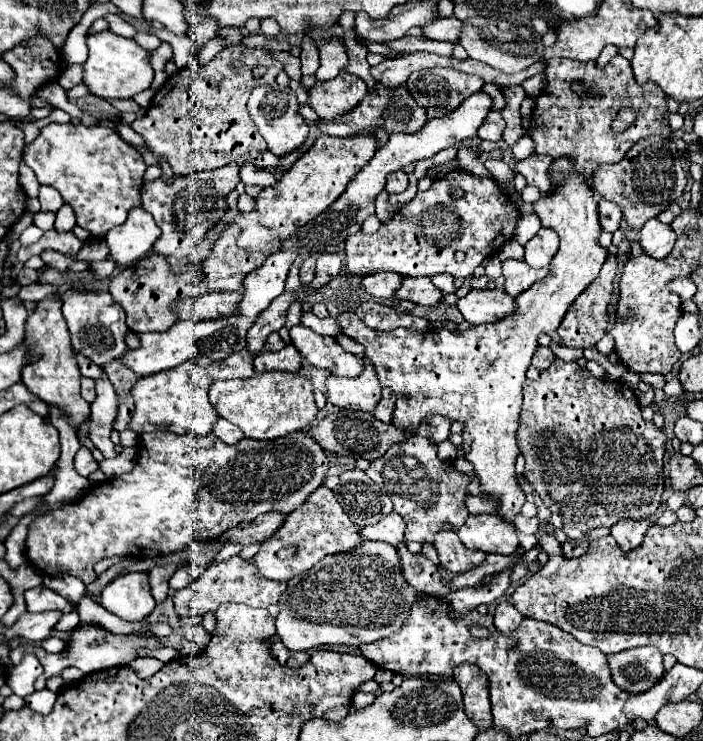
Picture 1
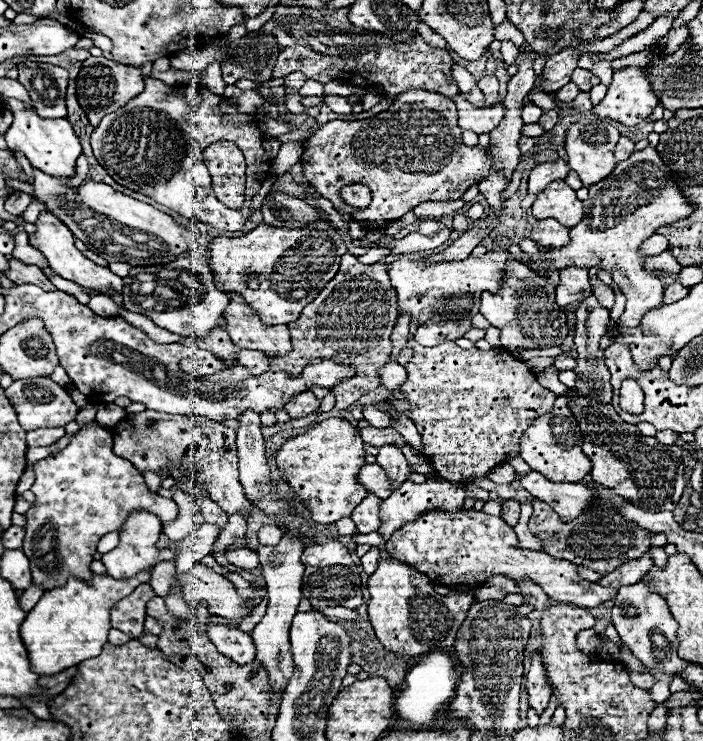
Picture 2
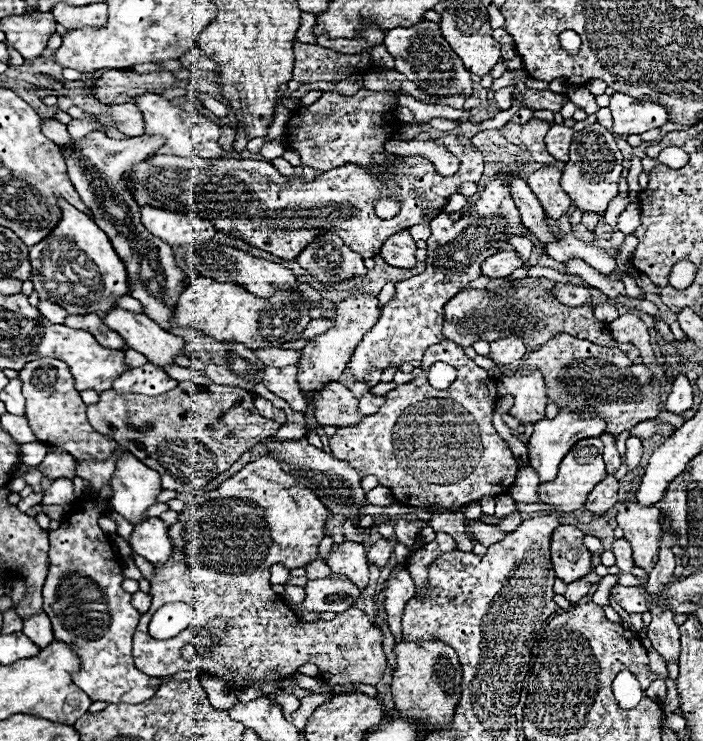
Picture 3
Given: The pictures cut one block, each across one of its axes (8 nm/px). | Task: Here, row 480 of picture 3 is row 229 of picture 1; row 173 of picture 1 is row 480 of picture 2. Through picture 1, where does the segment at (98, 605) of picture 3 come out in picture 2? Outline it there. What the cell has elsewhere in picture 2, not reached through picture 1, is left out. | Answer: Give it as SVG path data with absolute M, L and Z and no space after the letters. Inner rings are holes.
M100 426L80 428L66 448L28 464L26 472L34 472L30 490L36 494L36 500L26 512L22 550L30 558L32 580L42 584L44 590L62 586L70 574L90 578L90 562L98 540L108 532L116 532L132 510L146 510L162 522L178 516L174 500L150 492L144 476L130 462L114 454L112 434Z

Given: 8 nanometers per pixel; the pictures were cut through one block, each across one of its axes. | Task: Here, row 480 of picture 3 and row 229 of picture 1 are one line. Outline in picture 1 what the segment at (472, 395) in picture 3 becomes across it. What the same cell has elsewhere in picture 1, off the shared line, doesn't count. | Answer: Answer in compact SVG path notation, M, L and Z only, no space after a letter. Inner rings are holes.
M450 172L446 178L436 178L426 192L418 192L414 200L410 200L404 208L400 208L386 224L380 226L376 234L354 234L346 240L346 266L356 276L368 276L376 272L398 272L404 276L434 276L440 272L448 272L454 278L470 276L490 254L496 254L498 248L512 238L516 228L518 208L510 202L510 198L500 192L500 188L490 178L474 176L468 172ZM460 186L464 188L464 198L450 198L448 188ZM456 252L464 252L466 258L462 262L456 260Z

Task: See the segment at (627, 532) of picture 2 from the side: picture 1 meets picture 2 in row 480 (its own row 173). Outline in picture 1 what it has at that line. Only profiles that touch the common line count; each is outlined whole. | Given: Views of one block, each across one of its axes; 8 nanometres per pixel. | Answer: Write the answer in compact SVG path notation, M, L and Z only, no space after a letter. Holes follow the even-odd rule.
M620 54L614 56L602 70L596 68L594 62L580 64L568 58L548 60L546 80L548 86L536 100L526 134L534 140L536 154L570 158L574 168L584 176L592 176L600 164L620 162L636 142L646 140L648 136L670 136L666 94L654 86L654 82L638 86L632 76L630 62ZM574 82L580 82L584 90L572 90ZM624 106L632 106L636 110L636 122L626 132L614 132L610 124Z

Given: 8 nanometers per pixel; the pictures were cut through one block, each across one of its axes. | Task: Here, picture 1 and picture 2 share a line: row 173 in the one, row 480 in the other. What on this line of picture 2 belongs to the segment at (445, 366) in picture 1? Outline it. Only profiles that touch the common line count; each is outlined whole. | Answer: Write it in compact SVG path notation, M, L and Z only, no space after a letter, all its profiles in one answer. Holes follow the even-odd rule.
M558 396L554 408L534 420L530 428L522 434L520 440L520 458L530 464L532 470L538 470L552 482L580 482L592 468L590 460L582 452L582 432L578 430L576 418L568 410L566 396Z

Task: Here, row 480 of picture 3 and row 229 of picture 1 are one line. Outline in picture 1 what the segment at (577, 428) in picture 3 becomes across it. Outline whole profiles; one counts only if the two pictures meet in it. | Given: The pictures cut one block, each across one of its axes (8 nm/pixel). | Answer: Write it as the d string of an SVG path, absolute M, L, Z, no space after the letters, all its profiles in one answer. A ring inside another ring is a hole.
M540 228L538 234L526 244L524 260L532 268L544 268L550 264L558 250L558 234L550 228Z

